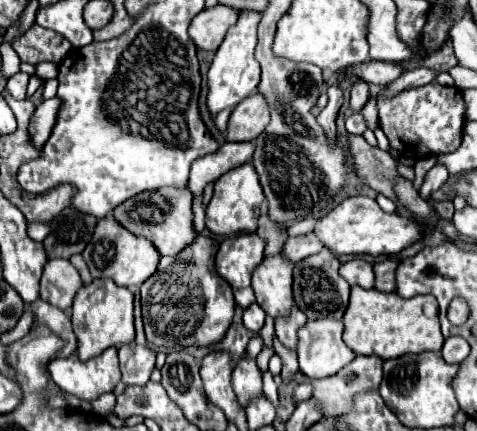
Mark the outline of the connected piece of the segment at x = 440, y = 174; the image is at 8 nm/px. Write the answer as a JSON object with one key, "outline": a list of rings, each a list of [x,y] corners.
{"outline":[[[434,166],[434,168],[426,174],[424,184],[420,186],[418,194],[420,194],[424,200],[428,200],[430,194],[436,192],[436,190],[438,190],[438,188],[448,180],[448,178],[450,178],[450,174],[448,174],[448,170],[446,170],[444,166]]]}

